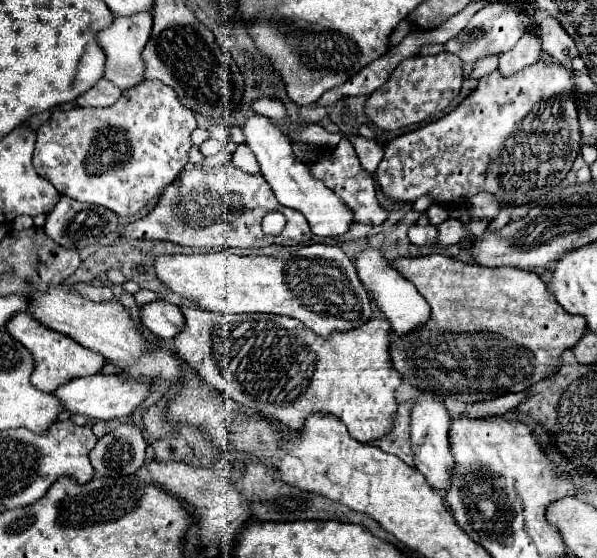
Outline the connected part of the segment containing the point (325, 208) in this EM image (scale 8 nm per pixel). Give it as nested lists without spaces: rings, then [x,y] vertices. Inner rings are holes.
[[[259,113],[247,117],[247,121],[243,125],[243,135],[245,135],[247,147],[257,157],[257,163],[261,167],[261,175],[271,185],[271,189],[273,189],[273,193],[275,193],[275,197],[277,197],[277,201],[281,205],[301,211],[305,215],[305,219],[309,221],[313,235],[327,237],[327,235],[343,235],[343,233],[347,233],[349,225],[353,223],[351,211],[347,209],[347,205],[341,203],[331,193],[331,189],[327,189],[321,181],[311,177],[305,163],[299,165],[299,161],[297,161],[297,157],[293,153],[291,139],[285,137],[281,133],[281,129],[277,125],[273,125],[273,121],[269,117],[259,115]]]

